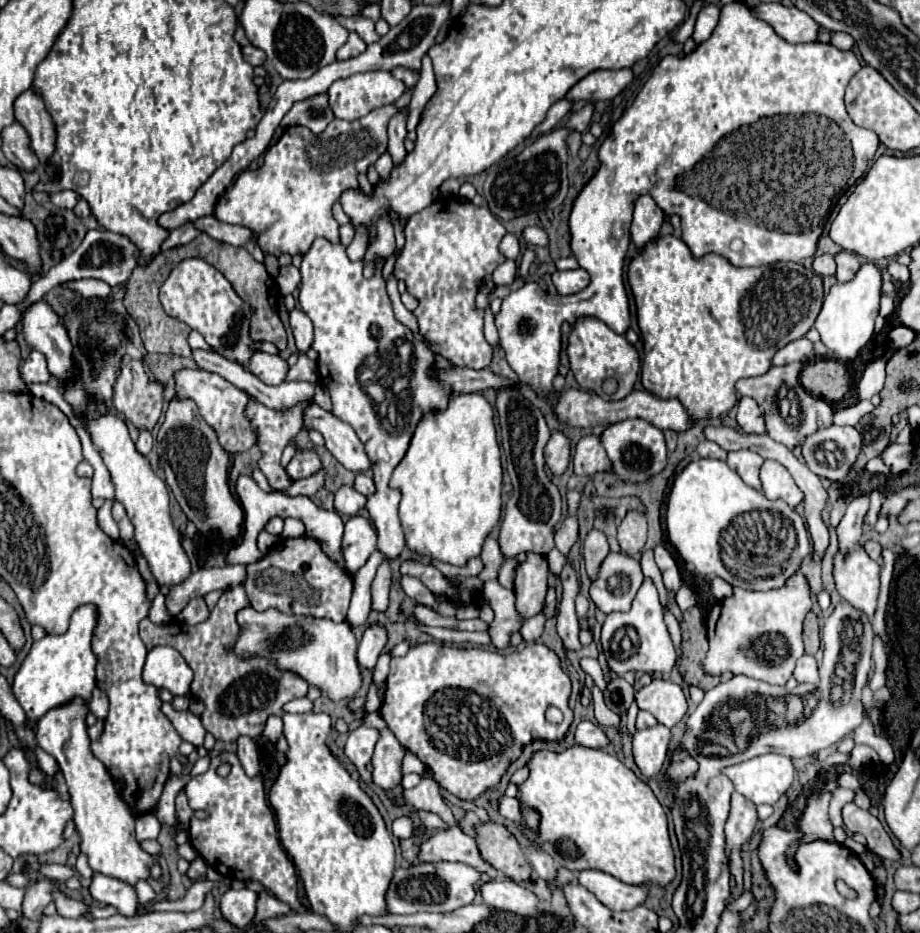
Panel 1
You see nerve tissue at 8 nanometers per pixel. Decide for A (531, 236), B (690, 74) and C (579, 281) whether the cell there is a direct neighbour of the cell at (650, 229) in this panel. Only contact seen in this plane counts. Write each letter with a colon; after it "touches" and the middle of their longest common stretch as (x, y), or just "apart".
A: apart
B: touches (633, 206)
C: apart

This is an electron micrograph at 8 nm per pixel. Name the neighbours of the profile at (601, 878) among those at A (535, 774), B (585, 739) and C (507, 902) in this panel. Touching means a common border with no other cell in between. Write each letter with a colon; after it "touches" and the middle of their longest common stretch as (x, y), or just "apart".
A: touches (614, 876)
B: apart
C: apart

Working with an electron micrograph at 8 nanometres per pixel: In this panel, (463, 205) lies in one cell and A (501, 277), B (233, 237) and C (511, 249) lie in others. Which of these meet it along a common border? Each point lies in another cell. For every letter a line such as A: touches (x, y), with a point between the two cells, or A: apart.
A: touches (498, 265)
B: apart
C: touches (498, 246)

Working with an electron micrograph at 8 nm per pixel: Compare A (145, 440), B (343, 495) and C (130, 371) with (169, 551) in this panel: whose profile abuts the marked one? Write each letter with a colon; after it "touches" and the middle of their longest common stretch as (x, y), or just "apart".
A: touches (139, 451)
B: apart
C: touches (125, 422)

